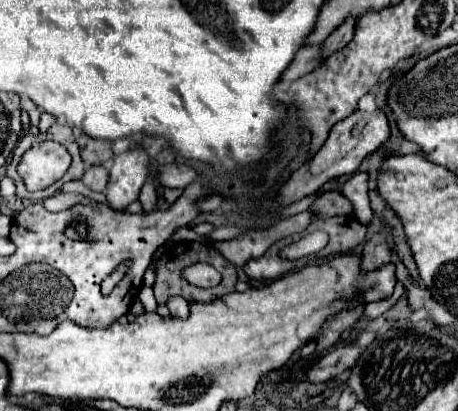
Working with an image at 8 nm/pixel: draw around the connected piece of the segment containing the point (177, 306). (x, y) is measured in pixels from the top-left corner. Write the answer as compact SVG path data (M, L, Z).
M171 296L171 298L165 302L165 306L169 308L171 314L175 314L175 316L179 316L179 318L187 318L187 300L185 300L185 298L181 298L181 296Z

